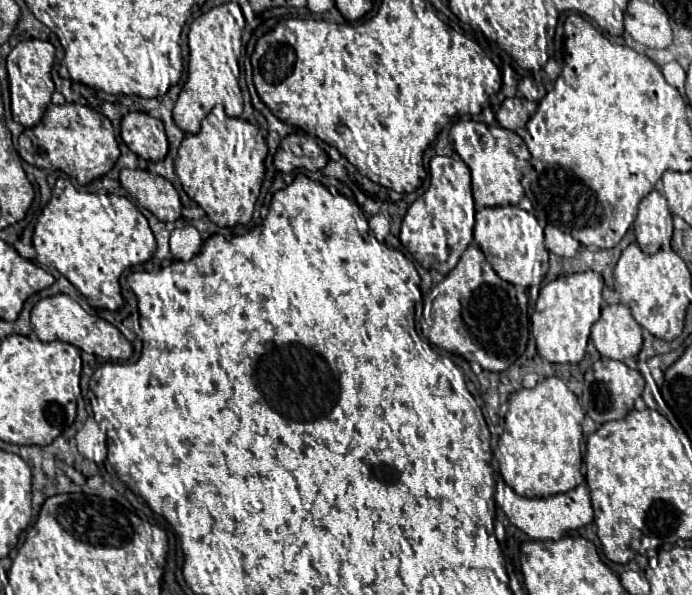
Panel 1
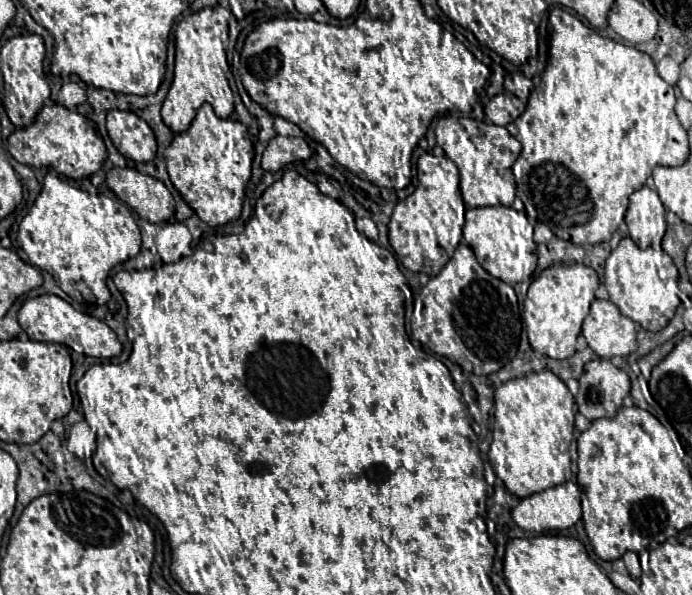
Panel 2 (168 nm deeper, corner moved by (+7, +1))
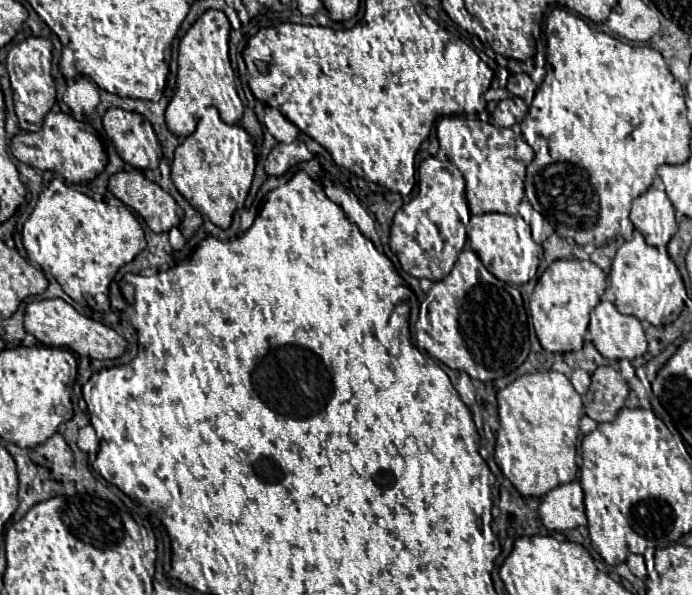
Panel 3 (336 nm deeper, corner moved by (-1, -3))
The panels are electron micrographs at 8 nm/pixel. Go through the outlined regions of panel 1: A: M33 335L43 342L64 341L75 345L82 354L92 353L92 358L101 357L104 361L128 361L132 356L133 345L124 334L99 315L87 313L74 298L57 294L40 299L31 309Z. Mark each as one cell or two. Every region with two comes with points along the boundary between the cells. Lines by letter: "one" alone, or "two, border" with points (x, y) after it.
A: one

